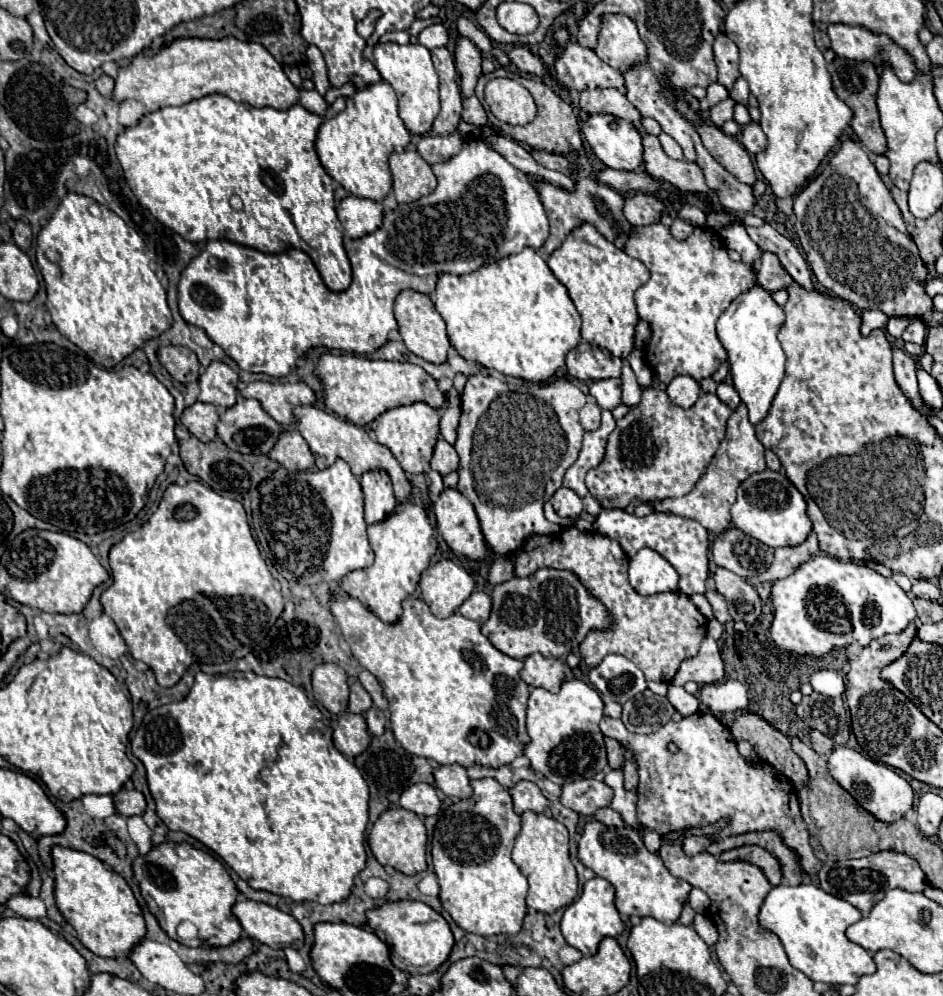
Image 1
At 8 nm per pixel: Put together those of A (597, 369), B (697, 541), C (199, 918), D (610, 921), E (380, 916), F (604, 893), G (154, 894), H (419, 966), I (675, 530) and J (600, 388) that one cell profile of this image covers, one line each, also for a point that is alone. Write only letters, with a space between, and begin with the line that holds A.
A
B I
C G
D F
E H
J

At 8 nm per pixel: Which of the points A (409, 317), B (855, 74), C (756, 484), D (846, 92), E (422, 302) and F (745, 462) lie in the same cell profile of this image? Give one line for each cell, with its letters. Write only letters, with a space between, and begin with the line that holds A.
A E
B D
C
F

